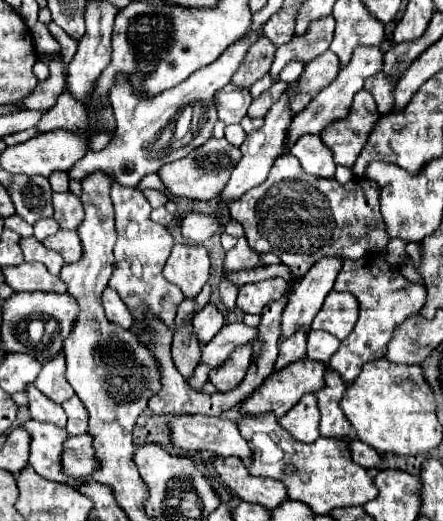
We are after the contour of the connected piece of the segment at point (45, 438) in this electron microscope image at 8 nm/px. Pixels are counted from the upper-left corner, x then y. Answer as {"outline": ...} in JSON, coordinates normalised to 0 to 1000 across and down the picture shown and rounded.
{"outline":[[[63,806],[50,814],[59,829],[68,829],[68,875],[63,894],[72,894],[95,917],[122,921],[122,902],[140,902],[135,894],[135,871],[140,871],[140,848],[149,845],[149,825],[113,814],[113,810],[86,810]]]}

